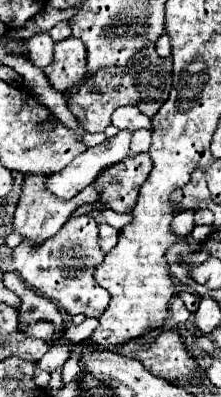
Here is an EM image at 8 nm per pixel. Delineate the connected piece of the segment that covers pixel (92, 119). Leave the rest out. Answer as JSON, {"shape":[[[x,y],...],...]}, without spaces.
{"shape":[[[148,43],[142,47],[136,57],[126,67],[102,67],[88,79],[88,83],[82,83],[76,95],[68,99],[68,109],[74,113],[76,119],[84,125],[88,133],[102,133],[112,121],[114,109],[122,105],[134,105],[138,107],[146,117],[154,117],[156,111],[166,103],[168,93],[172,87],[172,59],[162,59],[154,45]]]}

